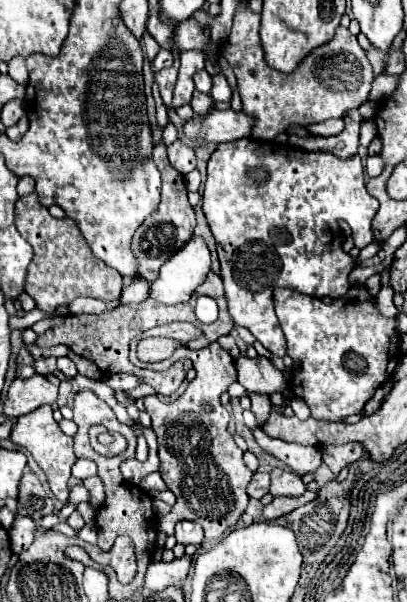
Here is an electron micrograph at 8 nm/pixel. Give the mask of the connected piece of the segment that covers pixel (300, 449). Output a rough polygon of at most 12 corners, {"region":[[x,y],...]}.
{"region":[[259,427],[253,435],[267,453],[299,477],[321,465],[317,447],[271,439]]}

